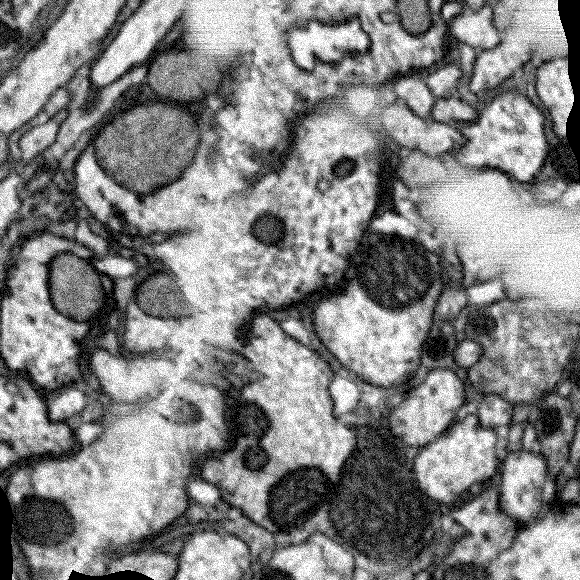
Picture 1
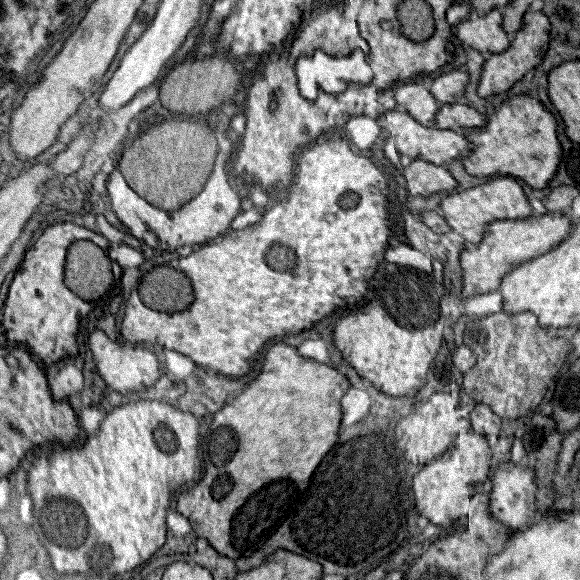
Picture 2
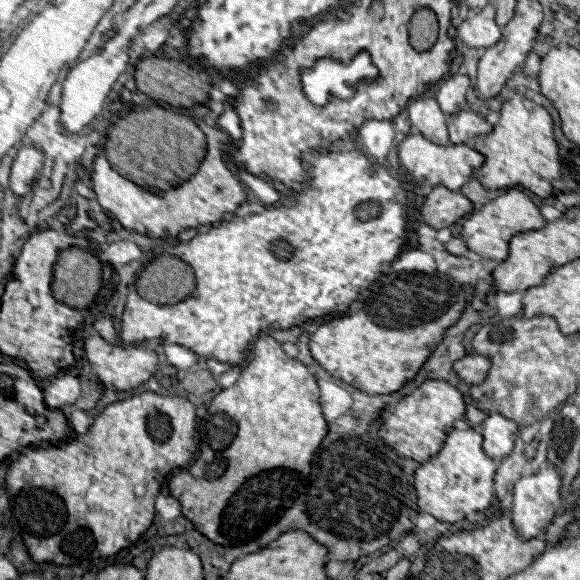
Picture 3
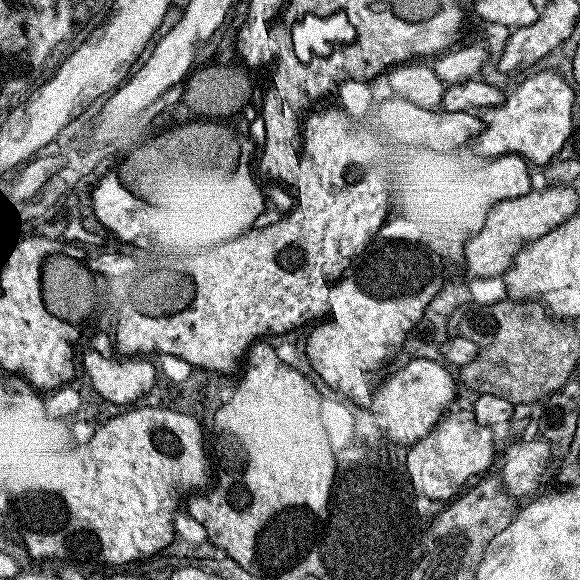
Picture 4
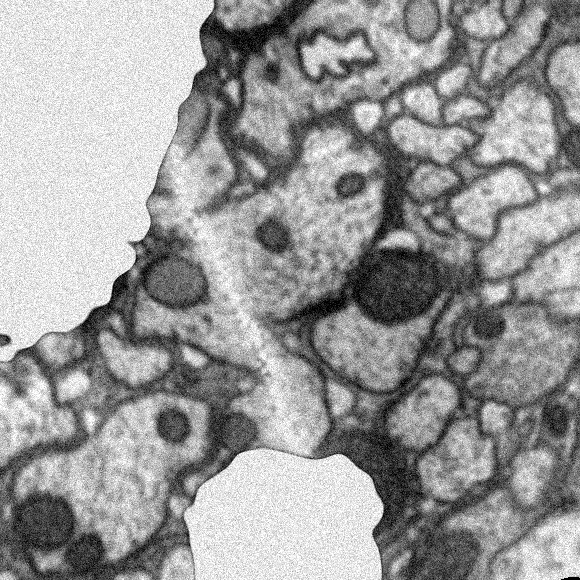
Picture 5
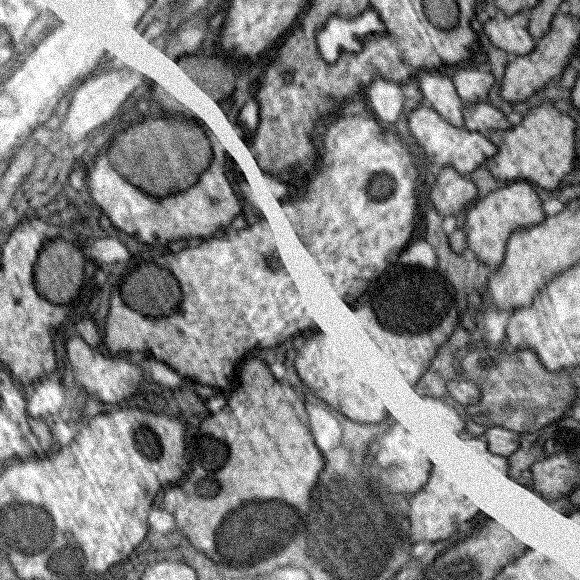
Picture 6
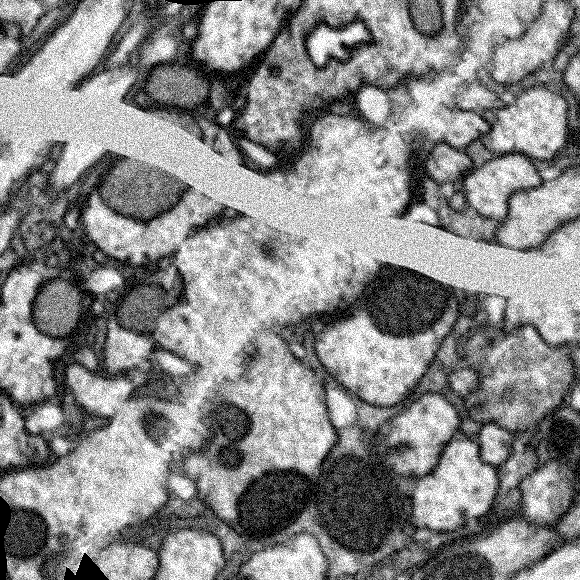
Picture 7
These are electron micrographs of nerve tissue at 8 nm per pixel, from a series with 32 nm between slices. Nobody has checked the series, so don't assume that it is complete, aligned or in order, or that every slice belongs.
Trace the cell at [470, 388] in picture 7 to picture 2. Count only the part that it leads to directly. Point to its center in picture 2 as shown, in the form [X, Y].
[464, 358]

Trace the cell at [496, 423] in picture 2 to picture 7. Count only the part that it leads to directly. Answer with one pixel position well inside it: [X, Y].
[495, 445]

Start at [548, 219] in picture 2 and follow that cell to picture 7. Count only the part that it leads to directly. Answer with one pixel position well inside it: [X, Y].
[536, 212]

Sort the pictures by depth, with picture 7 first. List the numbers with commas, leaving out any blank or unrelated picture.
7, 6, 3, 5, 4, 1, 2

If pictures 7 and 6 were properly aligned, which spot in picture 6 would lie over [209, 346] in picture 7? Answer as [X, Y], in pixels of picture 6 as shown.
[200, 359]

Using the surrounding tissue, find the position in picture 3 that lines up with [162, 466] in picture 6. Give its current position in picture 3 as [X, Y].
[171, 451]

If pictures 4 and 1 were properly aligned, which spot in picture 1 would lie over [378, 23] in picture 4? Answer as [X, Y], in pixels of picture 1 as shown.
[388, 33]

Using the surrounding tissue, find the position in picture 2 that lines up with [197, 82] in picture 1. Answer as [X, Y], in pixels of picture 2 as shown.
[213, 91]

